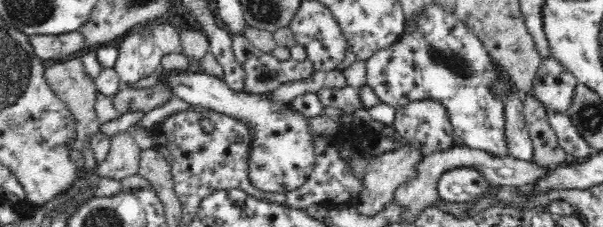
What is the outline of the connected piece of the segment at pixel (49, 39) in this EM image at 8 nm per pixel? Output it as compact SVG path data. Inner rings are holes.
M79 30L61 35L31 35L29 38L36 56L41 60L58 58L63 61L86 46L84 35Z

